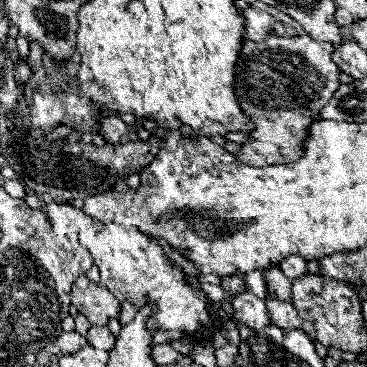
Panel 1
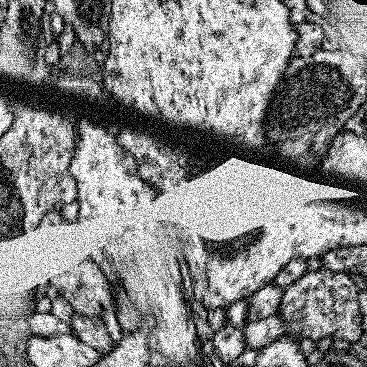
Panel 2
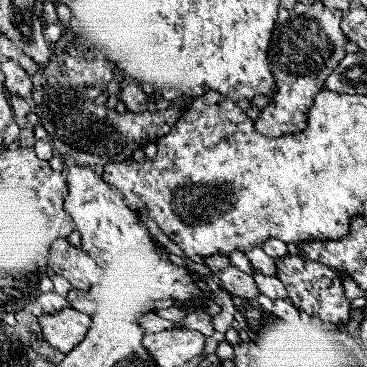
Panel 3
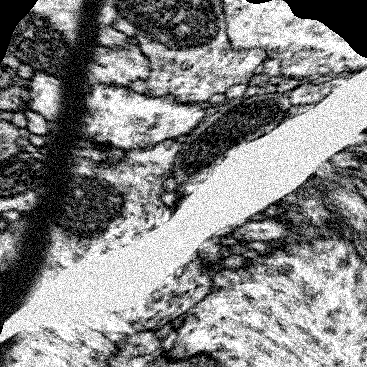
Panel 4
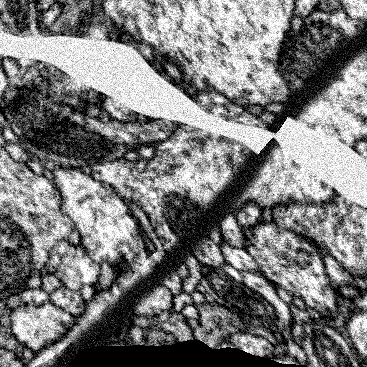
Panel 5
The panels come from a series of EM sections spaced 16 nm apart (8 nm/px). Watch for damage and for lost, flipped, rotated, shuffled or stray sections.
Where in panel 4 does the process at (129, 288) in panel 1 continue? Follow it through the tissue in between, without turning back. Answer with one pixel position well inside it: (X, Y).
(115, 119)

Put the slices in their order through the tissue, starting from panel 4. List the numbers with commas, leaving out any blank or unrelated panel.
4, 5, 3, 1, 2

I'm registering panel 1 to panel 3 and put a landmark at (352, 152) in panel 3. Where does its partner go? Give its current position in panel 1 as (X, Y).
(352, 175)

